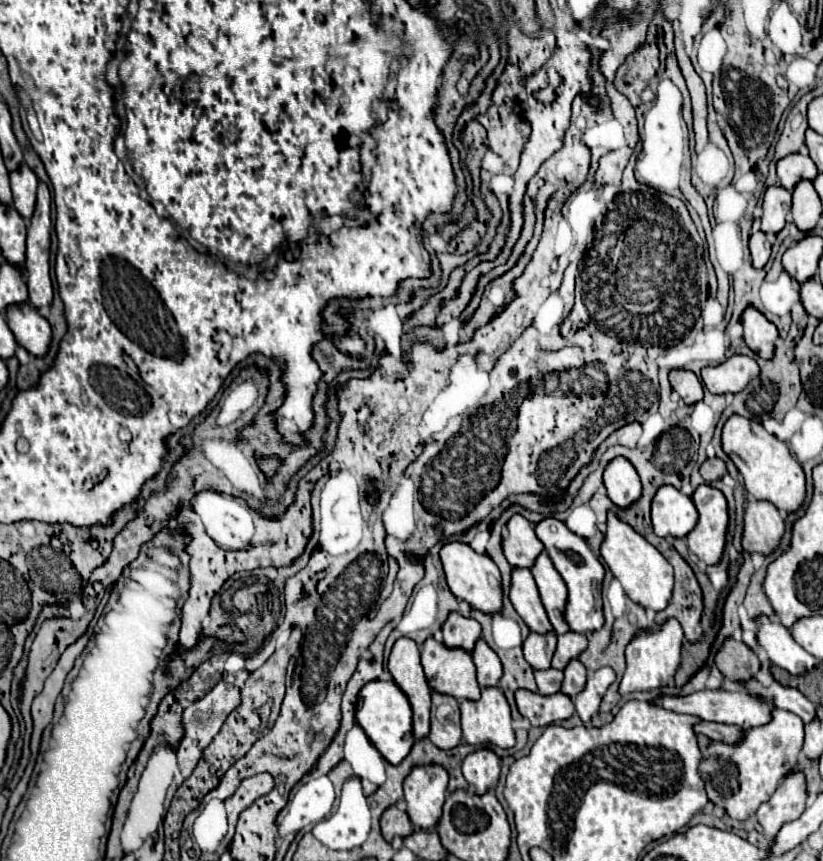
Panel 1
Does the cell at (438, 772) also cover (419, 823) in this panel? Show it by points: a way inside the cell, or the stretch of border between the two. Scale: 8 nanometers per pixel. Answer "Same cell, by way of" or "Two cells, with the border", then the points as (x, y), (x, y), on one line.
Same cell, by way of (429, 793)

